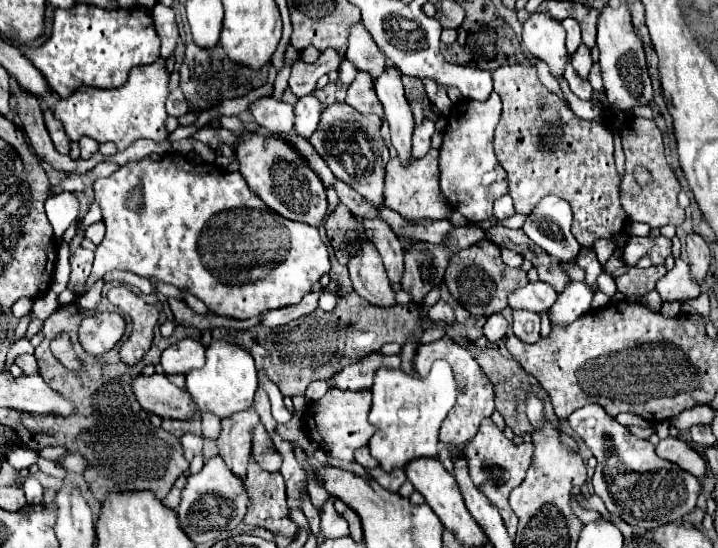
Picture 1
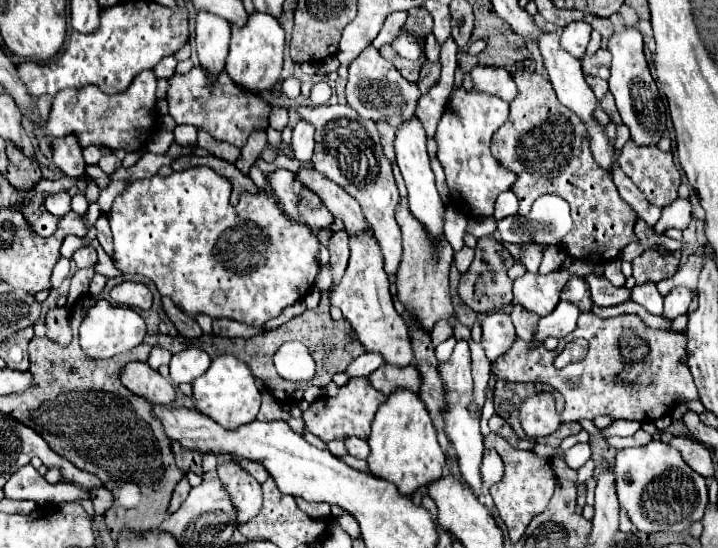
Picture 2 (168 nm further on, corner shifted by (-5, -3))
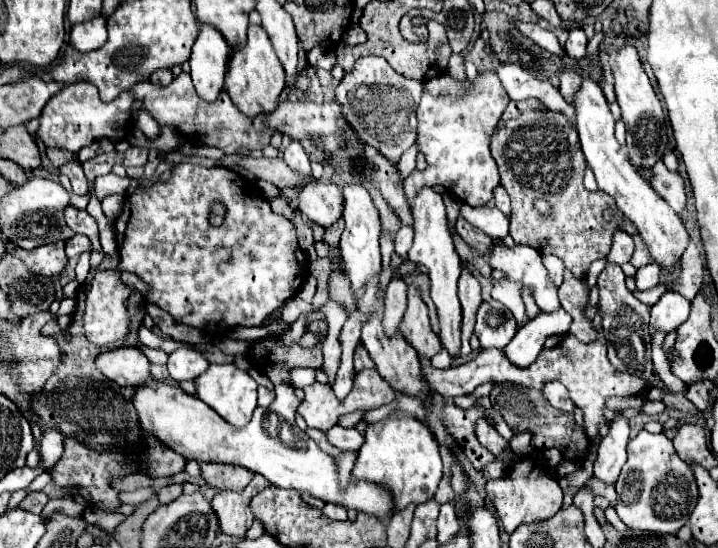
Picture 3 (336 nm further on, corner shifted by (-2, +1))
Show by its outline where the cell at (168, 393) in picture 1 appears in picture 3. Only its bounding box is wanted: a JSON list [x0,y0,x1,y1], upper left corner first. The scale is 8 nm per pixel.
[96,346,150,386]

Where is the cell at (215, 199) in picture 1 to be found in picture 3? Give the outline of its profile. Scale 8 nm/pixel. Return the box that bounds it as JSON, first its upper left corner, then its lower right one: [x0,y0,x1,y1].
[84,164,308,346]

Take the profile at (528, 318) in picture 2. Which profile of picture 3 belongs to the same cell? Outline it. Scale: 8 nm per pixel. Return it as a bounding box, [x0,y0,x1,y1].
[492,278,524,324]

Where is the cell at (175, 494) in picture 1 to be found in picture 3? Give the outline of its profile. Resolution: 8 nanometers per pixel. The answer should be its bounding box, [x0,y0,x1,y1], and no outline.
[158,484,182,504]

